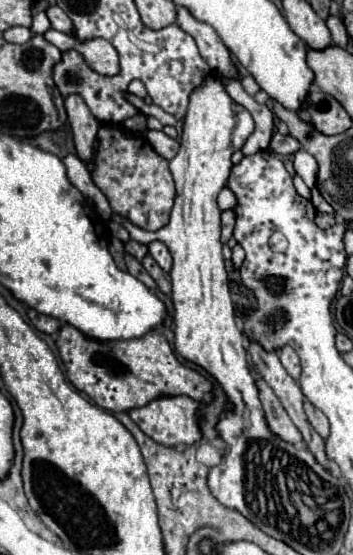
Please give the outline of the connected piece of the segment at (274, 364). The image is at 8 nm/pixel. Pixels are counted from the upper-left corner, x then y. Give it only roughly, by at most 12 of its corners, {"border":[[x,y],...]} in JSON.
{"border":[[249,341],[255,371],[275,391],[323,467],[325,441],[309,425],[303,393],[277,351]]}

